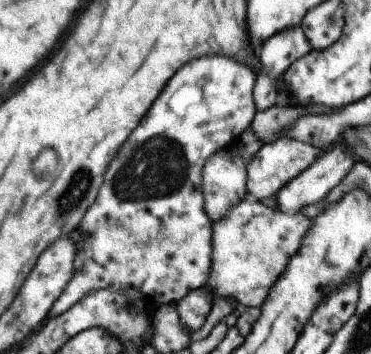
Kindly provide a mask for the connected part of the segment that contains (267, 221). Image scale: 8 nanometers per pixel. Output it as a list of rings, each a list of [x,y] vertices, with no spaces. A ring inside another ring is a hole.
[[[245,197],[210,224],[210,271],[204,286],[216,298],[233,299],[245,307],[260,307],[288,258],[298,250],[309,219],[301,212],[288,214],[266,208]]]

